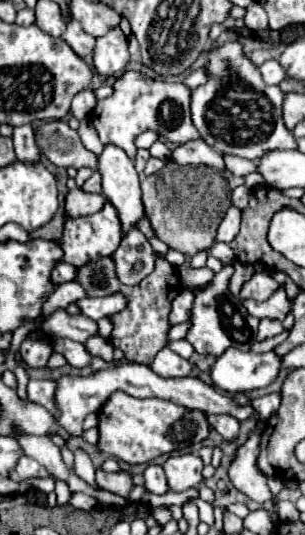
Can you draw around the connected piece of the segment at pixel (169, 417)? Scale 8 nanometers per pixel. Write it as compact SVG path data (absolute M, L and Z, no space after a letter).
M115 391L99 409L99 443L97 447L107 455L123 459L125 463L149 463L151 459L171 453L177 449L187 449L189 445L207 439L211 427L203 411L189 411L173 401L165 399L137 399L125 395L125 391Z

